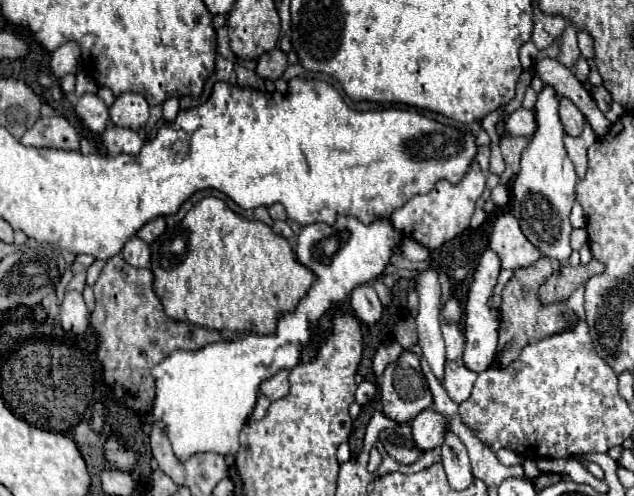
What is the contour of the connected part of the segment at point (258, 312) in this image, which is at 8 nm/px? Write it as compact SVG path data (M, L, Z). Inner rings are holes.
M206 196L194 204L184 216L182 224L168 228L156 242L150 244L150 250L154 290L156 296L164 294L164 312L174 320L192 322L212 330L252 330L258 334L272 334L276 328L276 318L282 312L292 312L314 282L314 274L296 262L288 240L274 234L270 226L258 220L246 220L234 214L224 200L214 196ZM178 238L184 242L184 248L174 248Z

